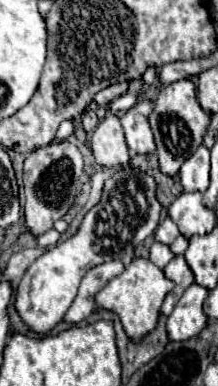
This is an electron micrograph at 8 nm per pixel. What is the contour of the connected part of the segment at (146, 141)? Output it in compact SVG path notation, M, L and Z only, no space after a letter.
M139 99L127 113L121 115L121 125L125 129L127 147L135 153L153 153L155 141L149 127L149 113L153 109L151 99Z

